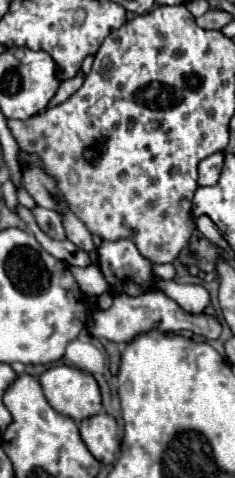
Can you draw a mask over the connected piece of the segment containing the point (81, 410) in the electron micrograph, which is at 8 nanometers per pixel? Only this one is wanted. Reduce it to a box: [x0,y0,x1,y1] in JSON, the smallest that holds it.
[39,364,101,420]

